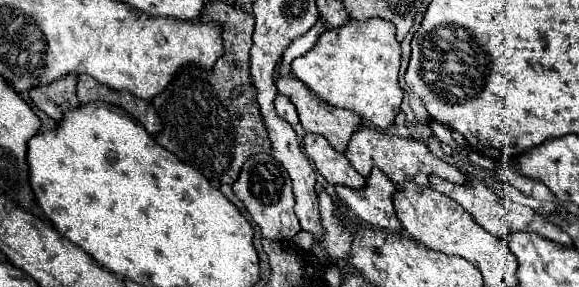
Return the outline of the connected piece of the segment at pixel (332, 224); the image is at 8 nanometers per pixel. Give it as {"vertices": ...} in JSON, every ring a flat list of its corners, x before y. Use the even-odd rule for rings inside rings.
{"vertices":[[319,190,319,212,321,212,321,222,325,226,325,250,329,256,337,258,337,260,347,260,349,256,349,244,353,240,353,234,343,228,343,224,339,222,339,218,335,216,335,206,331,196,327,194,327,190]]}

